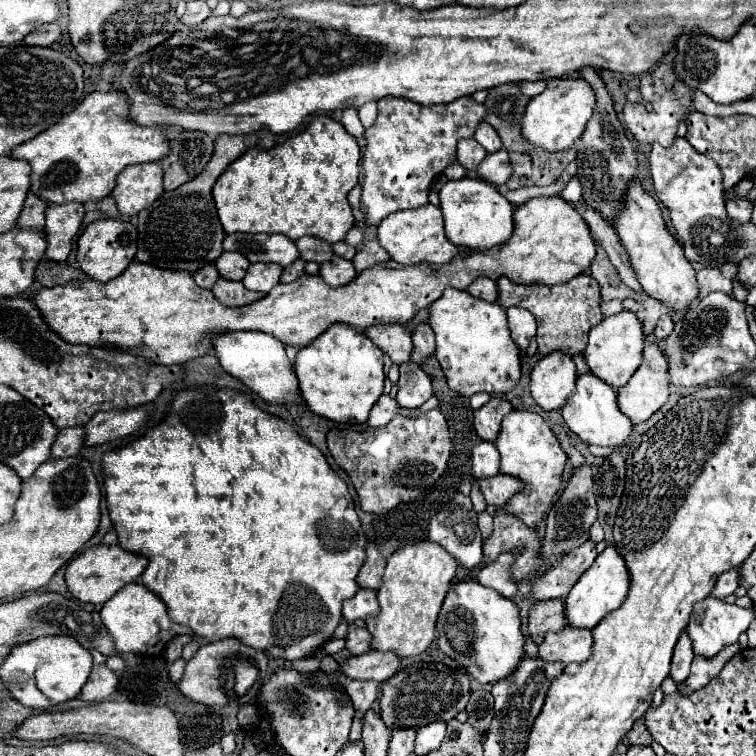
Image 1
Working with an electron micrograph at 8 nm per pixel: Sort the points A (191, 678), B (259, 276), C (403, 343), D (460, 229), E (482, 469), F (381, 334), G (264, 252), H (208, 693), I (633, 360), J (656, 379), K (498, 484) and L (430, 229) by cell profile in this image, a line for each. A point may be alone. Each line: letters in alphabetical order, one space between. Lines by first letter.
A H
B
C F
D
E
G
I
J
K
L

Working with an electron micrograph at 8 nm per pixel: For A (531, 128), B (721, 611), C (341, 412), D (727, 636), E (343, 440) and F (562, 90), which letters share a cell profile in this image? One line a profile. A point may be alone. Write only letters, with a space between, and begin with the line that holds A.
A F
B D
C
E

